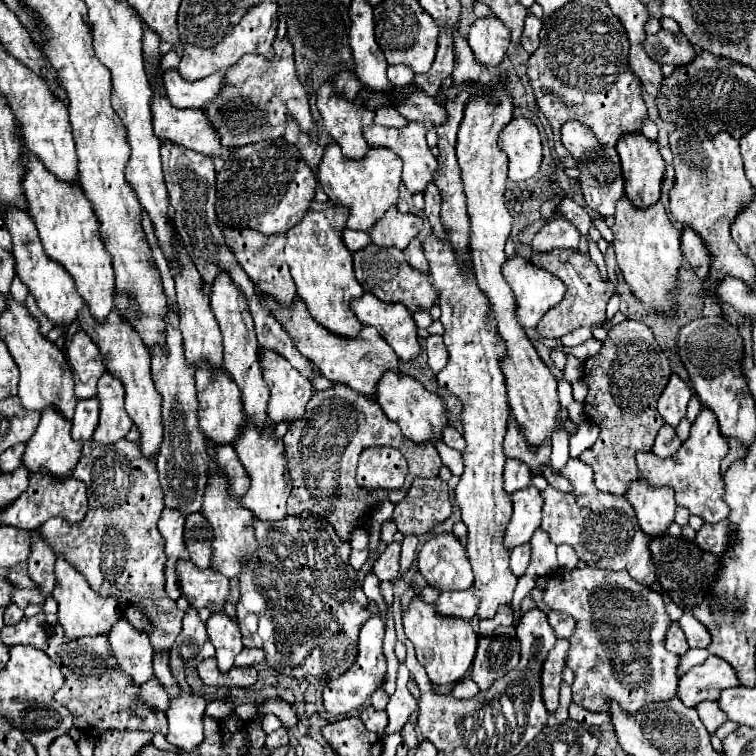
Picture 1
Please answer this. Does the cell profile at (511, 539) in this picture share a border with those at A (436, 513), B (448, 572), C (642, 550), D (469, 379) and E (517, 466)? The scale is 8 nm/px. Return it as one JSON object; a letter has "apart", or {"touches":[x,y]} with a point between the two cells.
{"A":"apart","B":"apart","C":{"touches":[541,509]},"D":{"touches":[508,524]},"E":{"touches":[519,489]}}

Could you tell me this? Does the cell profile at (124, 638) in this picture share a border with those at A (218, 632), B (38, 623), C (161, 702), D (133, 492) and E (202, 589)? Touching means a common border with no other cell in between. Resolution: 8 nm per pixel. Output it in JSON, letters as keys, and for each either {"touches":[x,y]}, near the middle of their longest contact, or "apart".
{"A":"apart","B":{"touches":[118,665]},"C":{"touches":[146,681]},"D":{"touches":[140,633]},"E":"apart"}

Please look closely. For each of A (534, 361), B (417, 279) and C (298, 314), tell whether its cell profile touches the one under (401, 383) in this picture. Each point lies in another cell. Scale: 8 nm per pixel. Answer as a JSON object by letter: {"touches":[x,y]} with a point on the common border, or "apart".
{"A":"apart","B":"apart","C":{"touches":[381,378]}}

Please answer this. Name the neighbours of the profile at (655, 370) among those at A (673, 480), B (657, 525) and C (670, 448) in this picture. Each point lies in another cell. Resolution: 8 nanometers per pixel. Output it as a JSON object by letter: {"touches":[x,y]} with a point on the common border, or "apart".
{"A":{"touches":[636,462]},"B":{"touches":[629,486]},"C":{"touches":[655,437]}}

